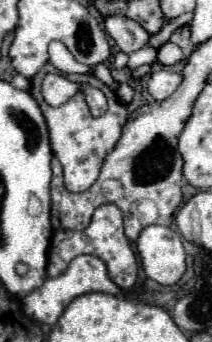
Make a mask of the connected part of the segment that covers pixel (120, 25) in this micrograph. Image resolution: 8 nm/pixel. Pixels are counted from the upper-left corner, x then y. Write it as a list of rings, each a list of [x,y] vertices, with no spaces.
[[[109,16],[105,20],[105,30],[115,40],[119,50],[125,52],[125,54],[135,52],[149,42],[149,34],[137,22],[127,20],[127,18]]]

